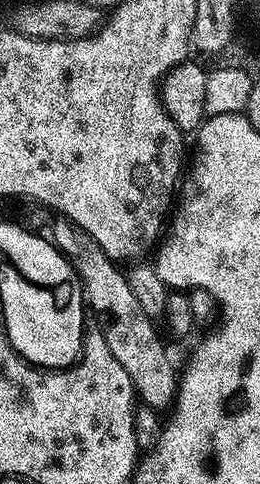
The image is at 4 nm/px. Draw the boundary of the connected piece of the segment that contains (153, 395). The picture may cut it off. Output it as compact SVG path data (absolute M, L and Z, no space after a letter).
M67 220L56 221L60 222L53 224L50 241L63 253L79 276L87 309L96 313L93 314L94 321L100 326L102 336L106 336L106 345L110 352L114 352L114 360L126 368L126 376L130 376L135 397L152 410L167 411L178 389L178 370L168 363L168 354L152 327L155 326L153 319L148 317L142 304L138 304L134 292L130 292L127 273L108 258L106 252L102 252L100 245L89 234L74 229Z

